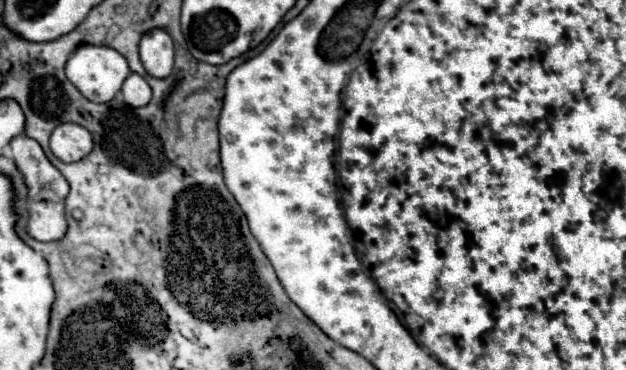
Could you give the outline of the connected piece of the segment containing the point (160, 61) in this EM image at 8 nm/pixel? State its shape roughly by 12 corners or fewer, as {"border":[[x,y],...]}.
{"border":[[166,30],[140,40],[146,72],[166,78],[174,66],[174,44]]}

